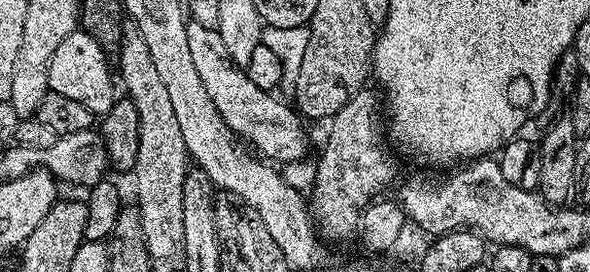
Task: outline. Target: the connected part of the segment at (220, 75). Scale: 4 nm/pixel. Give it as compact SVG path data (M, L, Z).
M188 21L187 35L193 64L227 127L252 147L255 145L254 149L272 163L286 164L306 159L307 134L303 131L304 119L291 106L289 108L281 99L274 98L276 95L272 91L257 88L257 84L249 80L246 69L239 67L229 56L229 52L225 52L225 43L221 41L218 30Z

